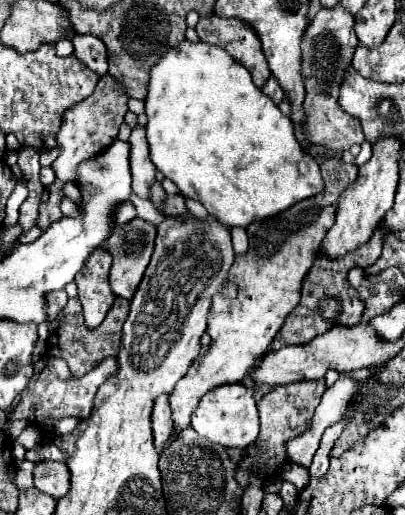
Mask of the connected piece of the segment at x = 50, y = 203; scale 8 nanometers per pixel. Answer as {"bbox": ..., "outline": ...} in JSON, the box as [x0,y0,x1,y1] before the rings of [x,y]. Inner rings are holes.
{"bbox":[38,75,128,229],"outline":[[[104,75],[100,77],[98,85],[96,85],[96,91],[76,103],[74,107],[70,107],[64,117],[62,117],[62,125],[60,125],[60,131],[58,131],[58,149],[60,149],[60,155],[56,157],[56,161],[52,163],[54,171],[56,171],[56,181],[44,189],[44,195],[42,195],[42,203],[40,203],[40,217],[38,217],[38,227],[46,229],[50,223],[58,221],[62,217],[60,213],[60,199],[64,197],[62,195],[62,185],[66,181],[74,181],[76,179],[76,163],[84,161],[84,159],[90,159],[92,155],[96,155],[96,151],[102,151],[104,147],[108,147],[108,143],[112,143],[112,139],[116,139],[118,135],[118,129],[124,121],[124,115],[128,111],[128,95],[124,91],[126,87],[120,85],[112,75]]]}

